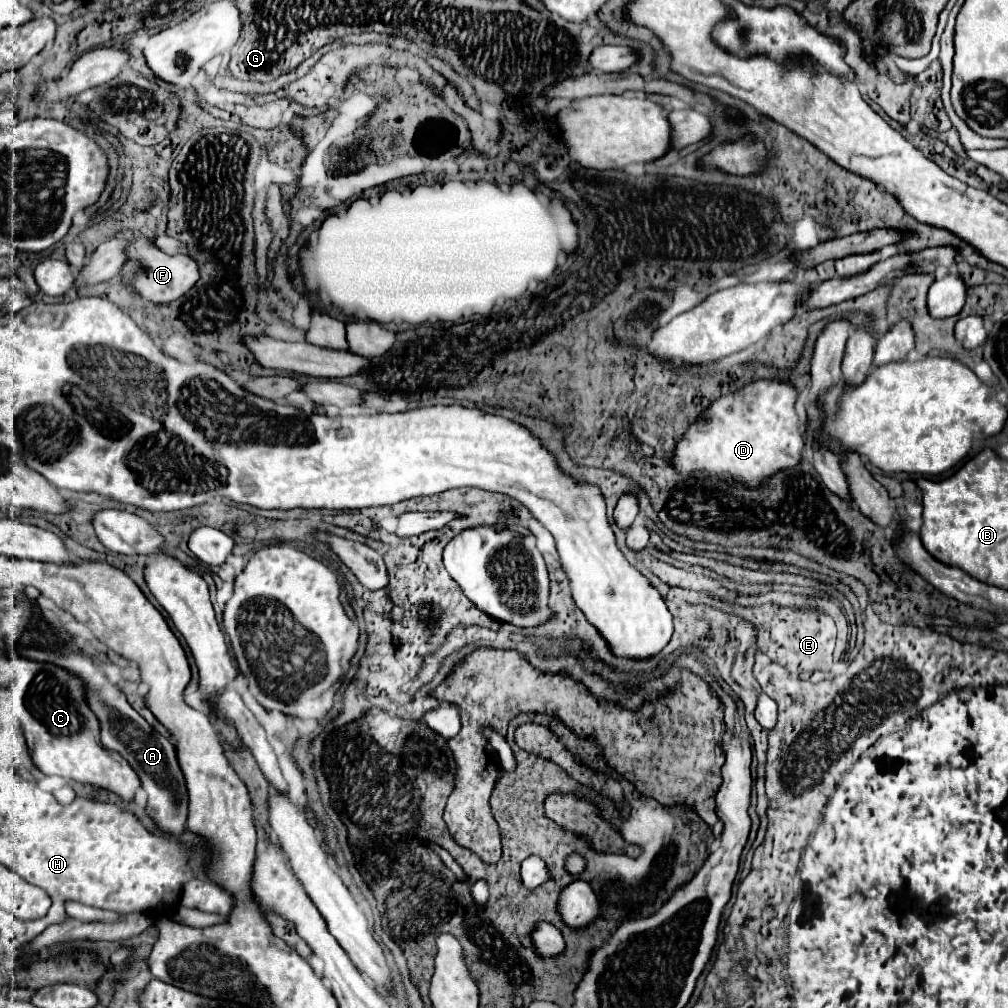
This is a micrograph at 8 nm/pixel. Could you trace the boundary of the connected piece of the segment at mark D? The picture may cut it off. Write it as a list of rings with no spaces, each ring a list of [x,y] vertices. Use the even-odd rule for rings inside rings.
[[[755,381],[737,393],[729,393],[717,399],[705,411],[705,423],[701,425],[701,429],[689,431],[677,443],[673,463],[677,465],[681,473],[703,469],[709,475],[719,477],[721,481],[737,479],[745,487],[757,487],[759,483],[767,481],[767,477],[771,477],[773,473],[793,467],[801,461],[805,439],[799,431],[799,415],[795,411],[795,401],[797,401],[797,389],[793,389],[787,383],[777,383],[777,381]]]

